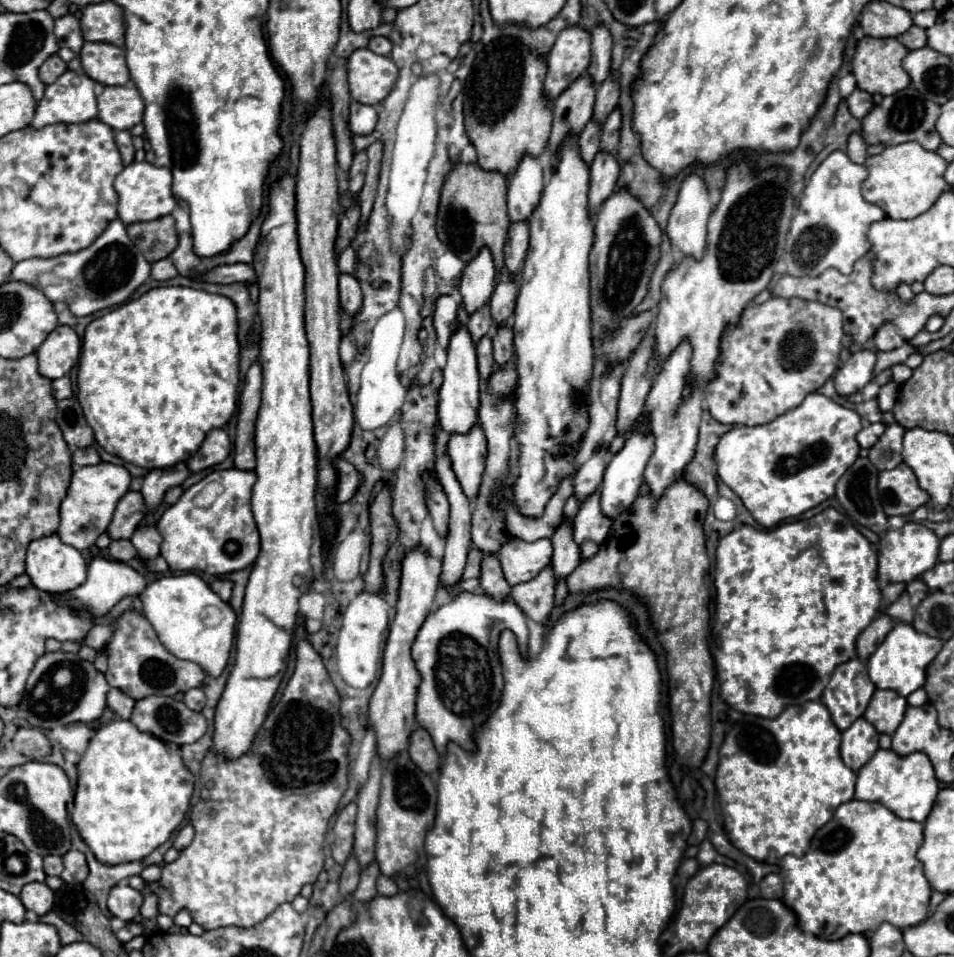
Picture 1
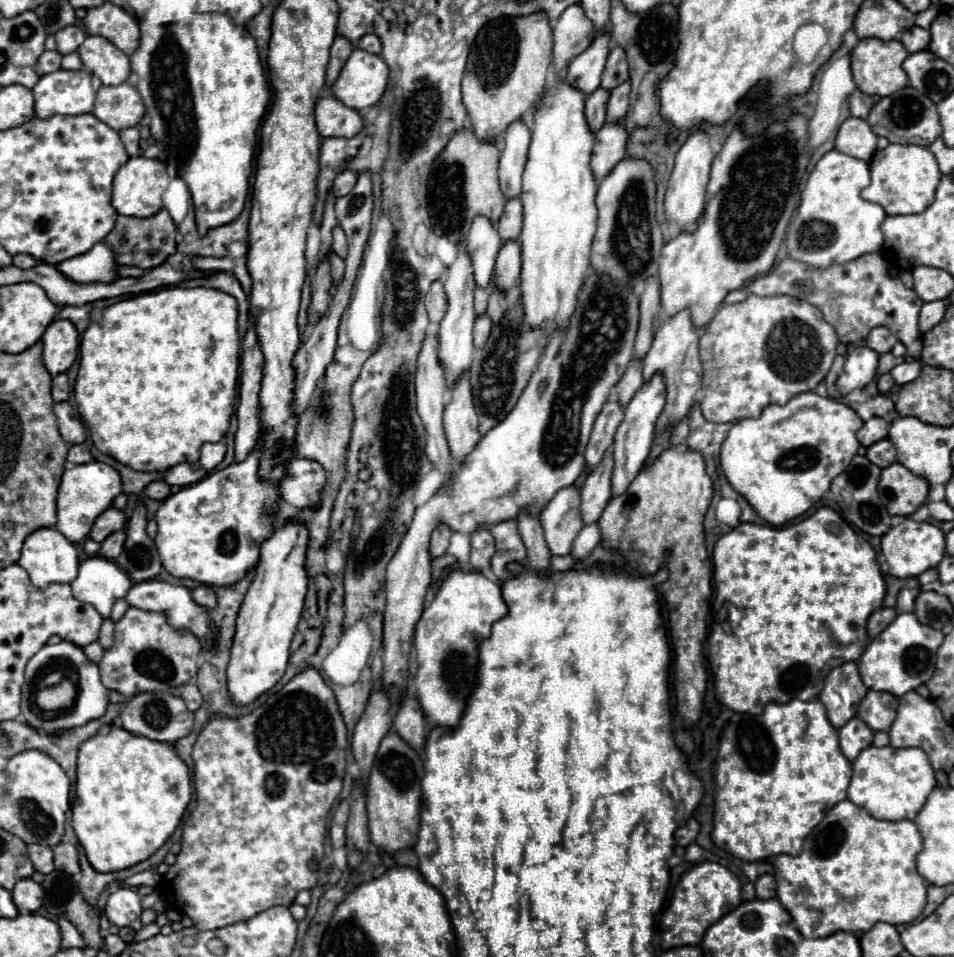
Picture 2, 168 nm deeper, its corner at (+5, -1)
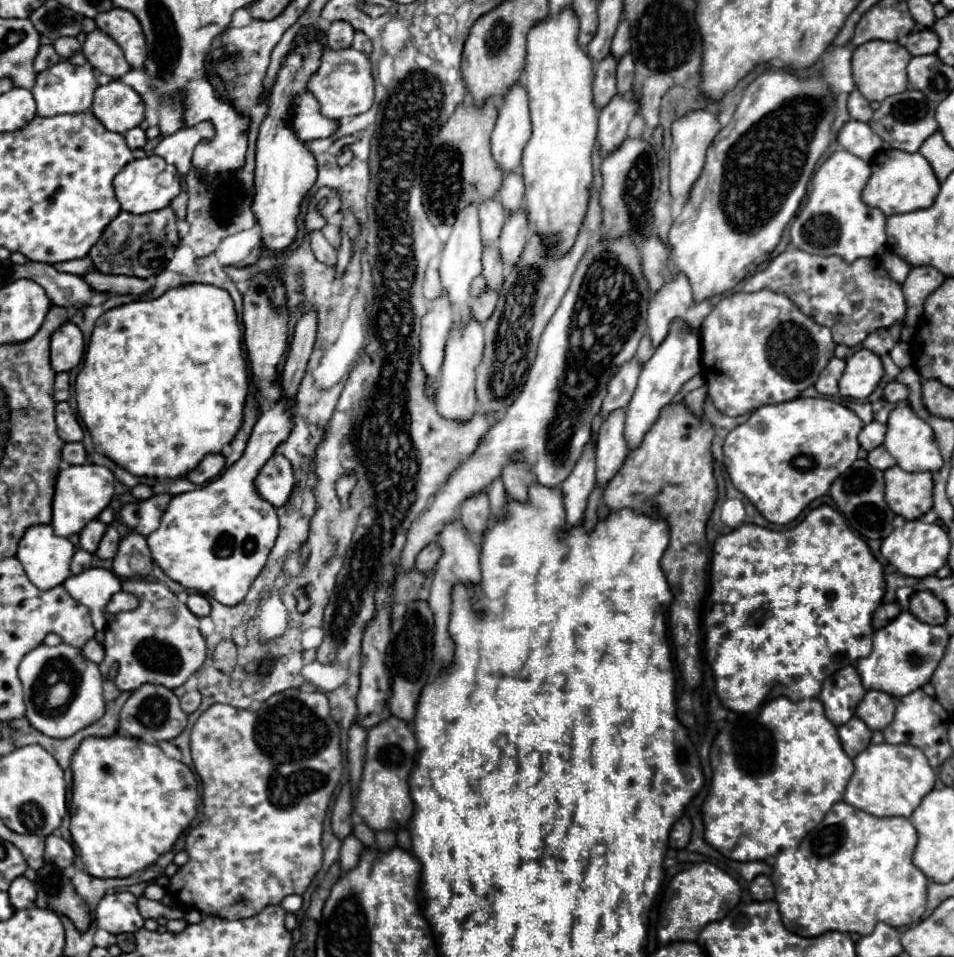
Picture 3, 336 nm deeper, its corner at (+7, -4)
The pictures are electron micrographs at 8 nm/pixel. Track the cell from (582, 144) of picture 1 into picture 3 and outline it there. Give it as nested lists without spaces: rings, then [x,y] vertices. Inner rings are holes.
[[[608,55],[596,65],[592,91],[598,109],[608,105],[608,101],[612,101],[612,97],[616,95],[616,59],[612,55]]]

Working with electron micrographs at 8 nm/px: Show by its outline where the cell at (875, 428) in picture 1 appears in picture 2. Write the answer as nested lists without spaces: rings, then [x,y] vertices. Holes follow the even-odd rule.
[[[872,418],[868,422],[864,422],[864,426],[858,430],[858,442],[862,446],[872,446],[878,440],[884,440],[888,436],[888,424],[882,418]]]

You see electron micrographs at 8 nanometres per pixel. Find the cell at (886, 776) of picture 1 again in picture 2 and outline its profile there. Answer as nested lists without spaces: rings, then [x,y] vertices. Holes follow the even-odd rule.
[[[868,746],[854,760],[854,774],[848,786],[848,800],[862,806],[870,816],[878,820],[914,820],[934,786],[934,770],[922,750],[894,750],[892,746]]]

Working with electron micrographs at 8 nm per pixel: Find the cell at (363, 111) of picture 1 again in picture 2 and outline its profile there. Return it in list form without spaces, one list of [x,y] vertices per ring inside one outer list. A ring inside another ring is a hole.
[[[322,94],[316,100],[316,128],[322,138],[352,138],[362,130],[362,116],[338,102],[332,94]]]

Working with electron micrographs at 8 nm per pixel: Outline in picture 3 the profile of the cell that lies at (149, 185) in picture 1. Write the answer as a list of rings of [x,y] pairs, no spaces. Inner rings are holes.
[[[144,157],[144,159],[134,159],[130,161],[116,177],[114,177],[114,191],[116,191],[116,199],[122,207],[122,211],[134,213],[134,215],[142,215],[142,213],[152,213],[158,209],[168,207],[168,203],[178,195],[180,191],[181,175],[176,172],[176,169],[164,170],[166,165],[169,165],[162,157]],[[168,171],[168,172],[167,172]],[[168,173],[168,177],[158,175]],[[161,181],[161,182],[160,182]]]

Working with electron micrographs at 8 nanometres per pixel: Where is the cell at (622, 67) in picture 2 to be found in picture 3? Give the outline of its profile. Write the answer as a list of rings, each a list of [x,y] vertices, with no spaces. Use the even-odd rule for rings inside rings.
[[[622,19],[618,25],[618,31],[614,35],[610,55],[616,57],[616,61],[620,61],[620,57],[624,57],[626,53],[630,53],[630,29],[628,29],[628,23]]]

